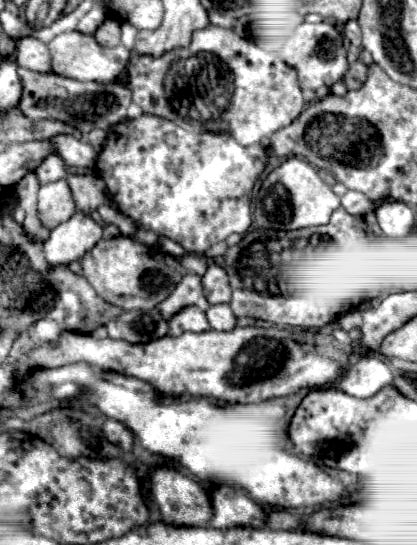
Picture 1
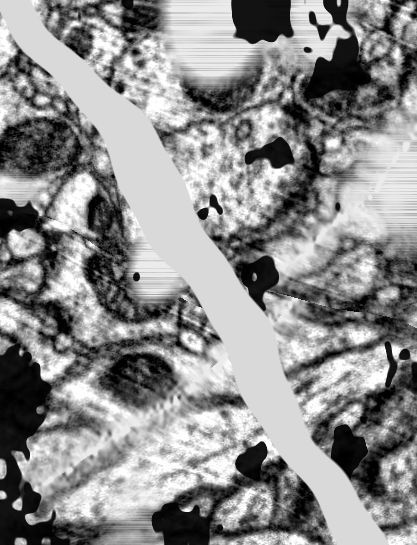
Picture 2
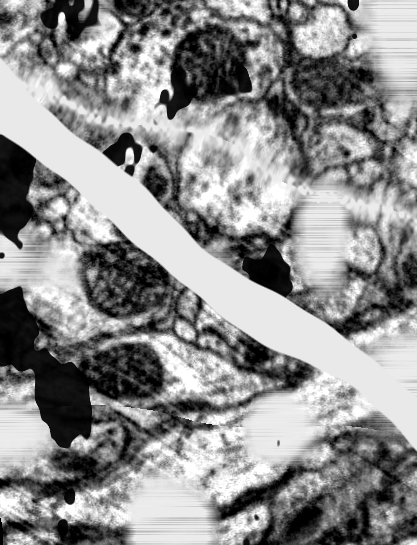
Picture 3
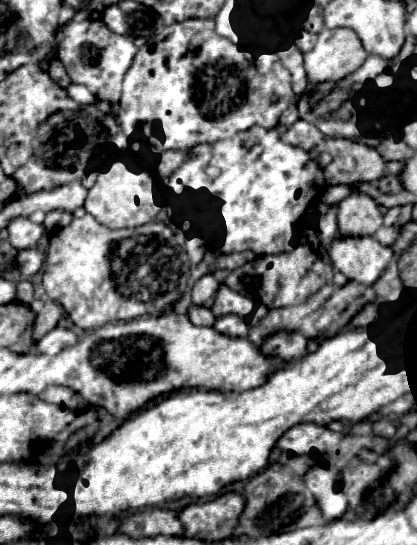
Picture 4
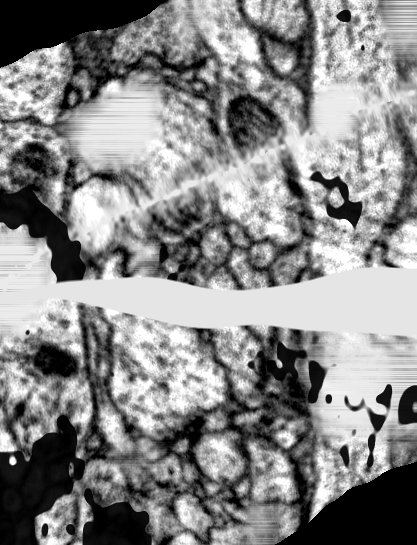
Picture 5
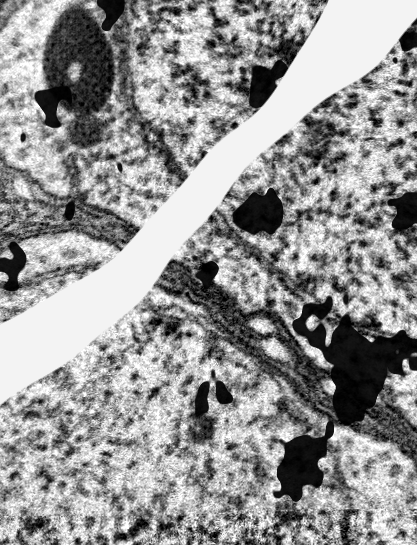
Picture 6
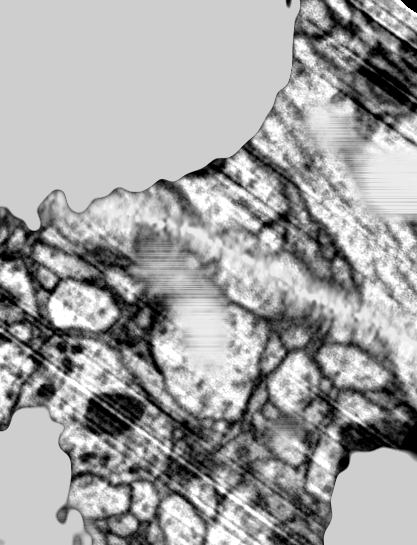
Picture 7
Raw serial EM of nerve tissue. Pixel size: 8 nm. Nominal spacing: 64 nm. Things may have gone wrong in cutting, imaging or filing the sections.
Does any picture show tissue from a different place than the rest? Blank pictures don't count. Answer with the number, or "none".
6

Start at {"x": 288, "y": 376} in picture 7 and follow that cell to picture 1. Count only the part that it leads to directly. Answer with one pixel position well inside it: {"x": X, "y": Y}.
{"x": 55, "y": 203}

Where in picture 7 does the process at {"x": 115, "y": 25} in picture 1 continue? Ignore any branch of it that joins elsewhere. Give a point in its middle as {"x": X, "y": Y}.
{"x": 145, "y": 503}

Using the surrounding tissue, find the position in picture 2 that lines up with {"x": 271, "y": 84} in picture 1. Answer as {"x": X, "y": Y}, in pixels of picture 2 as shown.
{"x": 139, "y": 74}

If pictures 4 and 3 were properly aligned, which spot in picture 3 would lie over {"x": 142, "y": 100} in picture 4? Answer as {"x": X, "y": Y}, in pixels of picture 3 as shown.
{"x": 130, "y": 78}

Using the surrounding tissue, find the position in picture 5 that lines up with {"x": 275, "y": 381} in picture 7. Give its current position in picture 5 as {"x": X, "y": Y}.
{"x": 210, "y": 440}

